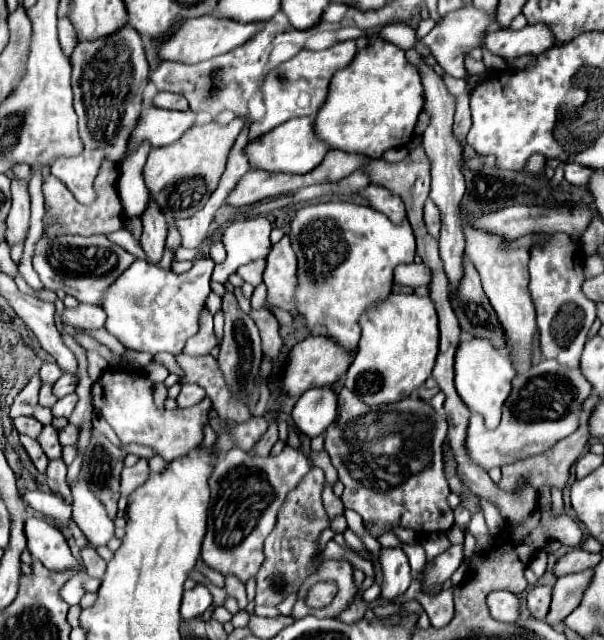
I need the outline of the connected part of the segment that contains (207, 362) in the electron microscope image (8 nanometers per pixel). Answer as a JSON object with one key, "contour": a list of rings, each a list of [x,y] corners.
{"contour":[[[182,352],[176,356],[176,362],[186,372],[186,382],[198,384],[206,390],[207,397],[210,398],[220,416],[234,422],[246,422],[252,418],[250,410],[244,404],[234,402],[216,358],[212,358],[210,354],[190,356]]]}

